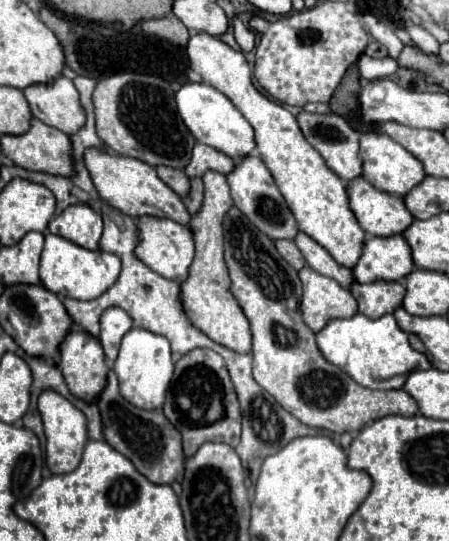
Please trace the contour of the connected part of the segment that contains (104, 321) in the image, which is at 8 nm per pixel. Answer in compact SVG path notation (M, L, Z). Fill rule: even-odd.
M109 308L101 316L101 344L109 366L117 360L121 338L133 328L131 316L121 308Z

